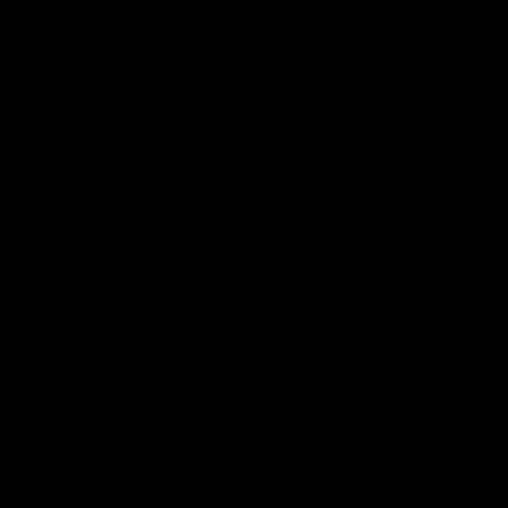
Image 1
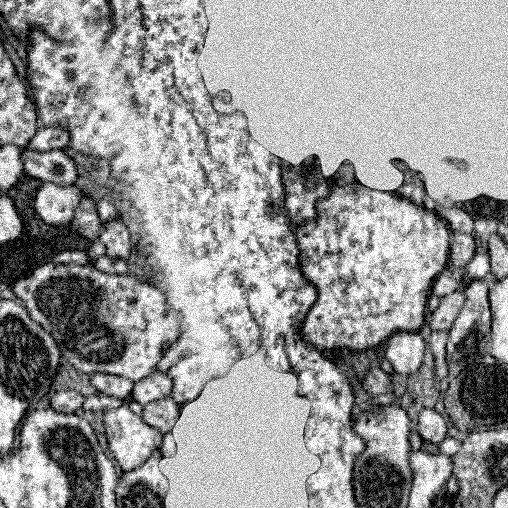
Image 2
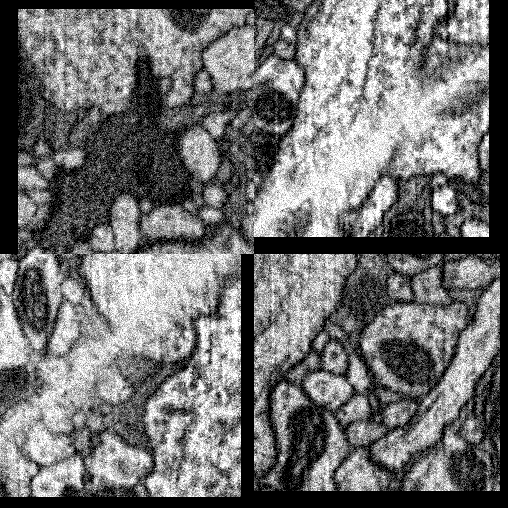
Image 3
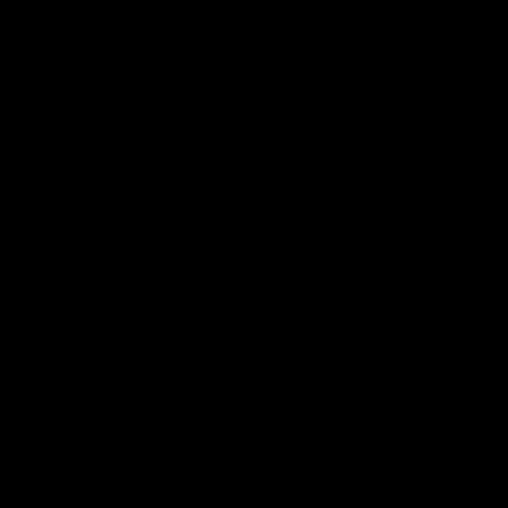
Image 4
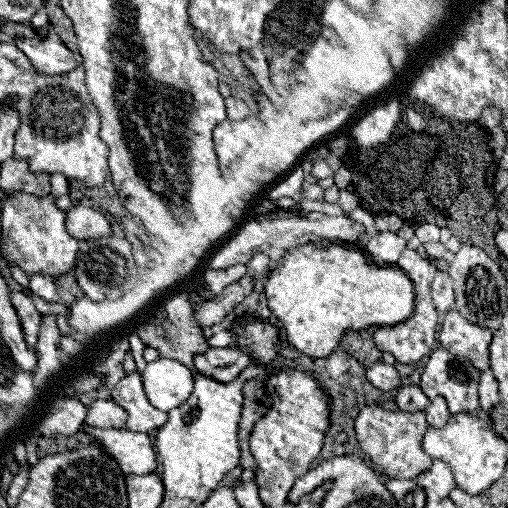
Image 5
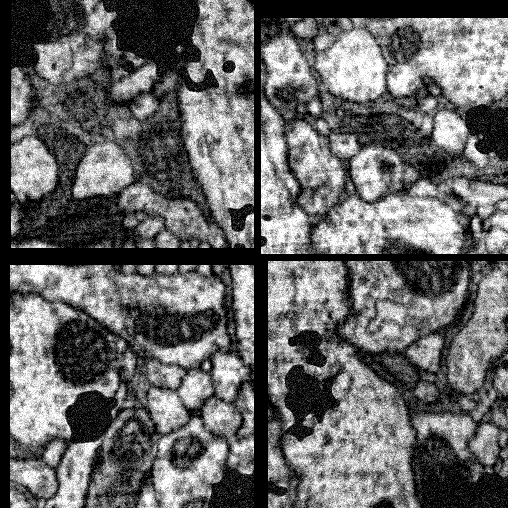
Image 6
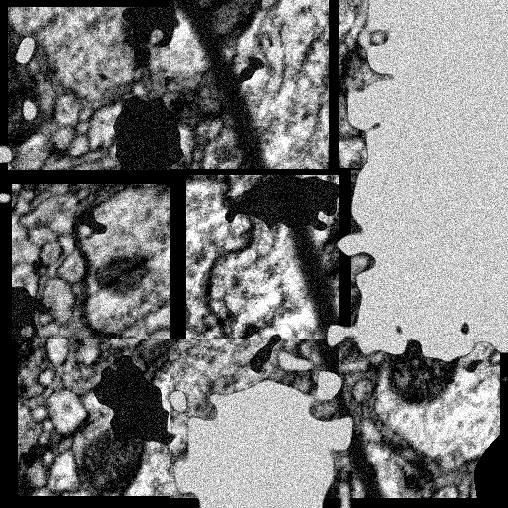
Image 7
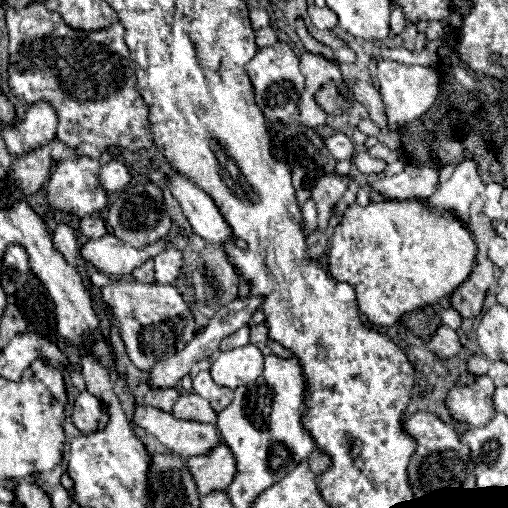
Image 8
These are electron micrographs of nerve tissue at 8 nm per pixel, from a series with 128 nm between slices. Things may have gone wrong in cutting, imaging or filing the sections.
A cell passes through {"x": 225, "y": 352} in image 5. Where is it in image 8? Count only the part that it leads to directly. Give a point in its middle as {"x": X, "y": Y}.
{"x": 259, "y": 334}

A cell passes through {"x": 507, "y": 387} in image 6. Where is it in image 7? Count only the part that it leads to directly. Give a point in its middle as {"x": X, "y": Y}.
{"x": 57, "y": 347}

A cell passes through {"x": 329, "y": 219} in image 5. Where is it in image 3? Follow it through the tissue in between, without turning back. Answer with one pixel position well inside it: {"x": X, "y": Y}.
{"x": 172, "y": 222}

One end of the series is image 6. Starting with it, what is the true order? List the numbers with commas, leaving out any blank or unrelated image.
6, 7, 2, 3, 8, 5

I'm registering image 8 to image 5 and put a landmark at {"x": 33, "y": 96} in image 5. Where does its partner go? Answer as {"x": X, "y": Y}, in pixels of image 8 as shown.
{"x": 71, "y": 57}

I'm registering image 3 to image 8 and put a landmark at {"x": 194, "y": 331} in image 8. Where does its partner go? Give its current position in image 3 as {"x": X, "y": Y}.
{"x": 369, "y": 355}

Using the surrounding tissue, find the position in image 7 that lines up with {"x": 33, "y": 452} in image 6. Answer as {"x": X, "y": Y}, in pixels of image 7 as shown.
{"x": 450, "y": 469}

